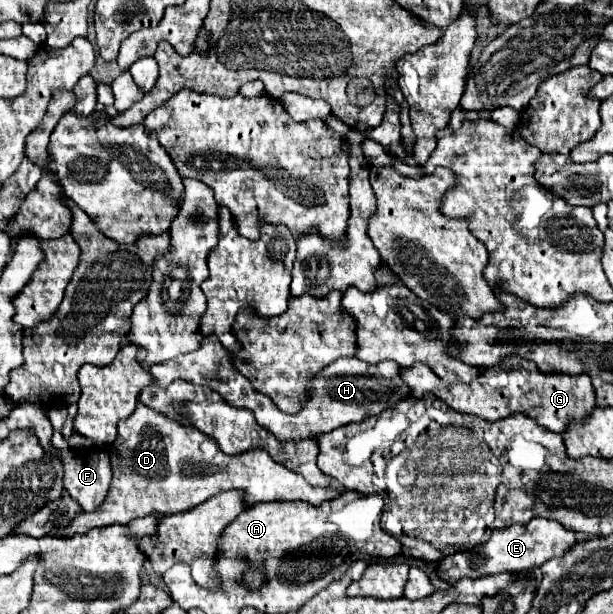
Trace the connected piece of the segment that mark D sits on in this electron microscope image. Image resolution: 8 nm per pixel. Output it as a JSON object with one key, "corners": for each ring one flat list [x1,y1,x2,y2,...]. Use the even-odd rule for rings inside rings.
{"corners":[[138,404,130,418,118,424,118,436,108,448,112,464,112,484,106,500,94,512,76,514,76,534,88,532,98,526,128,524,134,518,148,514,168,516,192,510,206,498,224,490,242,490,244,504,274,500,304,500,320,506,342,494,334,486,312,486,300,474,276,464,268,452,248,450,238,456,226,456,216,448,214,440,202,440,196,428,184,428,174,420,164,420,158,412]]}

